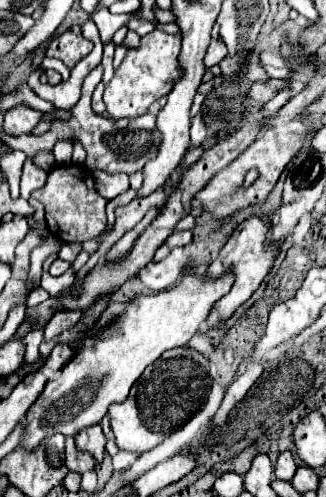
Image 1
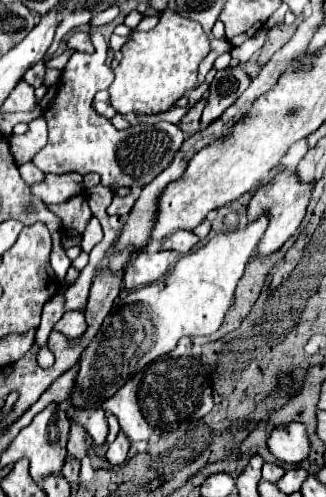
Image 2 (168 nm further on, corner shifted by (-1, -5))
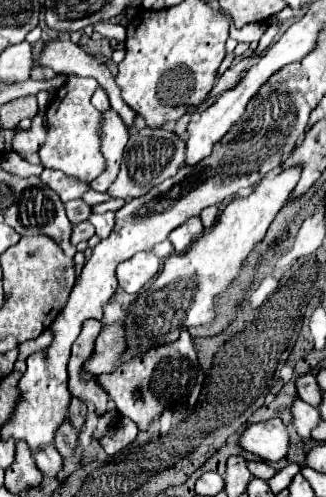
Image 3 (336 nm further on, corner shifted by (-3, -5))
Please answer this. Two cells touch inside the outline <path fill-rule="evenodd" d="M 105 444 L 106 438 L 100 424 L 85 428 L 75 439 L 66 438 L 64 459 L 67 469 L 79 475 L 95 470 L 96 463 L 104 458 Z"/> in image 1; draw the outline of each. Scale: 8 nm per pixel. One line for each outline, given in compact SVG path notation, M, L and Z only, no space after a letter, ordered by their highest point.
M100 424L91 425L91 427L79 432L79 435L75 436L75 444L80 452L87 452L87 454L96 460L96 463L102 462L105 453L106 438L103 435Z
M70 437L66 438L66 443L64 443L64 459L70 472L82 475L89 470L95 470L96 460L87 452L80 452L76 448L75 439Z

